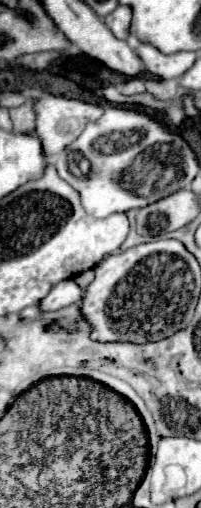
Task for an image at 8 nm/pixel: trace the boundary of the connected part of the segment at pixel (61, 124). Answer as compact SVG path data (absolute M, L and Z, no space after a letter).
M45 95L35 101L37 135L43 141L45 155L51 157L71 141L75 141L89 121L103 115L103 105L85 103L78 99Z

